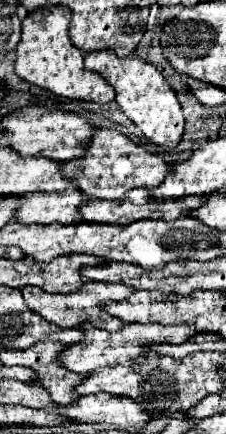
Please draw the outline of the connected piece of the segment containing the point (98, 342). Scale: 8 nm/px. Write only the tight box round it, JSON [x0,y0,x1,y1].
[60,323,146,374]

